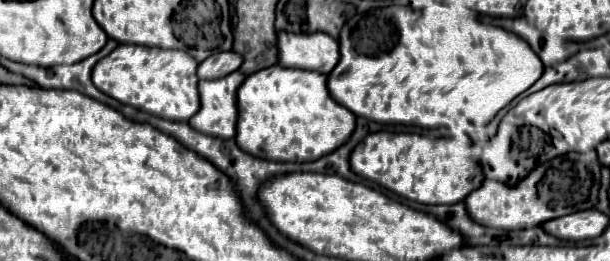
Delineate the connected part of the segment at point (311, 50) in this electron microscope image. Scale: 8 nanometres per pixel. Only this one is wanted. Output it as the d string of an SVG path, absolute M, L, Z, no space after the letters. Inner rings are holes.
M279 33L279 63L283 67L313 69L329 75L339 61L339 45L327 33Z

